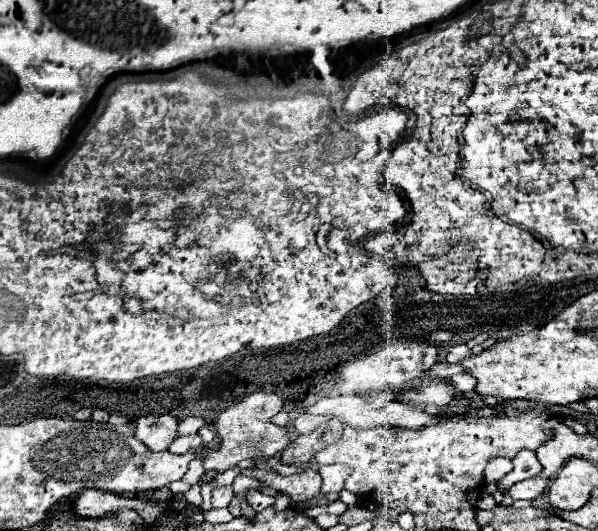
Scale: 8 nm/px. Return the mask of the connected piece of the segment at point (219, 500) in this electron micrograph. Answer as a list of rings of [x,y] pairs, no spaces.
[[[217,487],[213,489],[213,495],[211,495],[211,501],[213,501],[213,507],[219,509],[219,507],[227,507],[233,499],[233,487]]]

